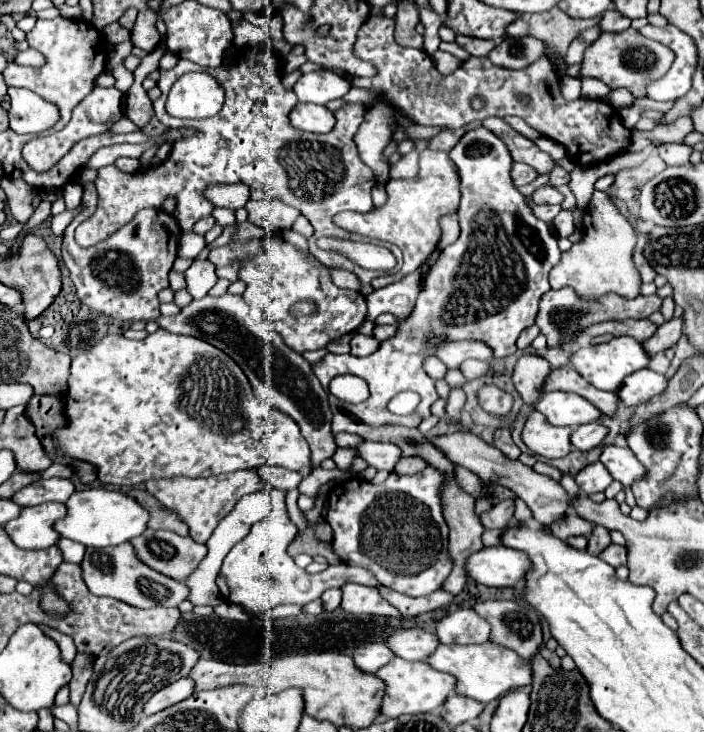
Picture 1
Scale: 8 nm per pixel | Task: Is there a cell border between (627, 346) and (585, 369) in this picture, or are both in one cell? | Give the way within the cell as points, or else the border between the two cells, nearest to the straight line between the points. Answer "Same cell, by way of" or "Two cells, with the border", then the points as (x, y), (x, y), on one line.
Same cell, by way of (605, 357)

